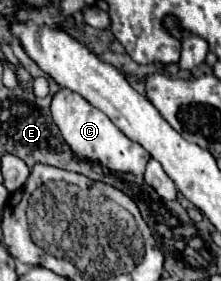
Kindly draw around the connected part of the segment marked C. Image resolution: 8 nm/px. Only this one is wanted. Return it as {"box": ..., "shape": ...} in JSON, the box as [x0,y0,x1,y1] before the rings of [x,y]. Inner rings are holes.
{"box":[50,88,150,175],"shape":[[[61,88],[53,95],[50,109],[52,118],[74,157],[78,157],[80,161],[100,163],[102,167],[116,173],[144,175],[150,153],[140,143],[128,139],[100,109],[92,107],[84,97],[70,89]]]}

